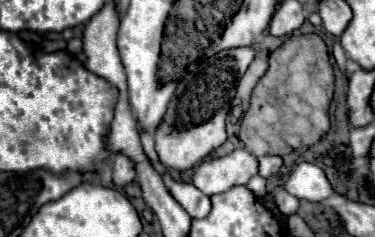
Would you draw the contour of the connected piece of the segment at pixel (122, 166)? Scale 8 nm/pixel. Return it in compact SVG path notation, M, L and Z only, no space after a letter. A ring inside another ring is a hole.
M116 155L114 157L114 161L110 165L110 173L112 173L112 183L116 187L124 187L124 185L132 183L134 175L136 175L134 173L134 163L124 155Z

